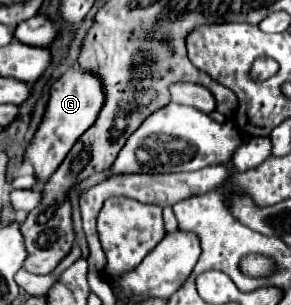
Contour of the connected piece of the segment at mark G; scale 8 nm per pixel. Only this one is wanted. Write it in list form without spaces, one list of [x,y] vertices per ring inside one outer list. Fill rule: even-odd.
[[[74,65],[50,87],[50,99],[46,103],[40,127],[34,133],[32,141],[28,143],[28,149],[24,155],[24,159],[34,167],[34,175],[38,179],[38,185],[32,187],[34,191],[38,191],[50,179],[50,175],[64,161],[64,157],[68,155],[72,145],[78,141],[78,137],[86,133],[90,125],[94,125],[104,105],[106,93],[102,91],[102,79],[96,79],[92,75],[94,73],[80,69],[80,65]]]

